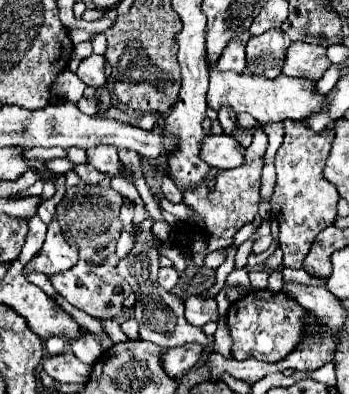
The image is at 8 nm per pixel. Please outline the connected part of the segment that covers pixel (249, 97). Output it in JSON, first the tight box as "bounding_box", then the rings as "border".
{"bounding_box":[207,66,323,124],"border":[[[213,66],[209,68],[209,92],[207,92],[207,106],[215,112],[221,110],[221,106],[233,108],[235,114],[247,112],[257,122],[271,124],[285,118],[301,120],[305,116],[311,116],[313,112],[319,112],[323,96],[313,94],[315,82],[303,80],[303,78],[287,78],[277,76],[275,80],[255,76],[255,74],[235,74],[235,72],[219,72]]]}

